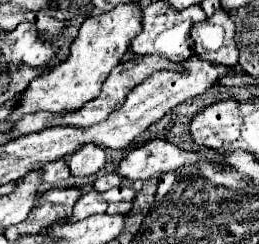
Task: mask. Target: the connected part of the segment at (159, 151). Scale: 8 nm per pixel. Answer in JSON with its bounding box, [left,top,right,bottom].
[115,140,201,180]

